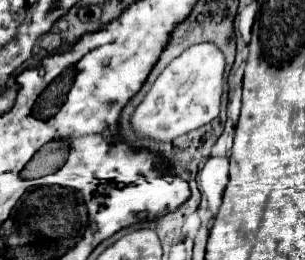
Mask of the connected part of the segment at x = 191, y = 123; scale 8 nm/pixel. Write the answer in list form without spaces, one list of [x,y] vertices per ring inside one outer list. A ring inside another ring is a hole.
[[[211,42],[187,48],[159,74],[145,100],[137,106],[131,118],[135,132],[153,140],[171,140],[215,120],[224,93],[225,66],[223,52]]]

